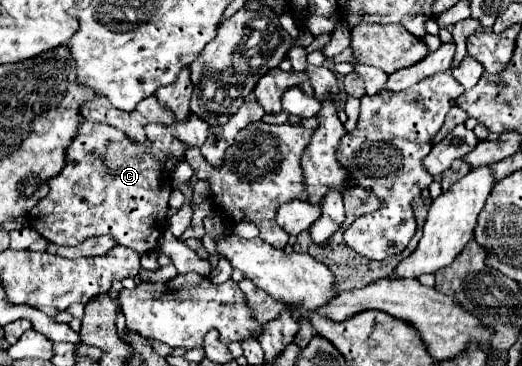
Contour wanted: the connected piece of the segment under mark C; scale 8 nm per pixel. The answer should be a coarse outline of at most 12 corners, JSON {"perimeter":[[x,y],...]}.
{"perimeter":[[83,122],[27,222],[49,242],[167,228],[183,142]]}

